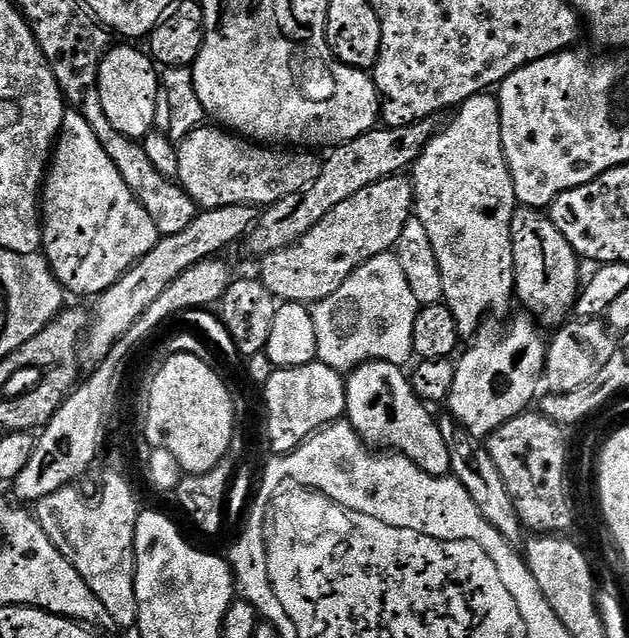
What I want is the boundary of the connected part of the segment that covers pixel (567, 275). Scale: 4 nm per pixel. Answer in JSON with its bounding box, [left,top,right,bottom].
[511,208,583,327]

